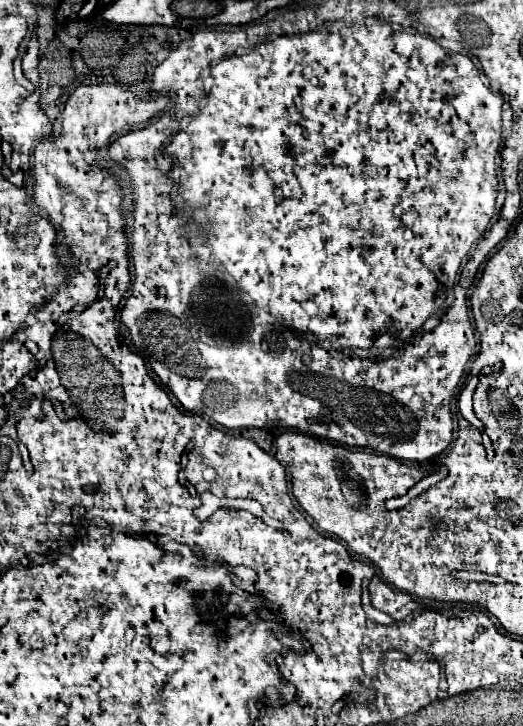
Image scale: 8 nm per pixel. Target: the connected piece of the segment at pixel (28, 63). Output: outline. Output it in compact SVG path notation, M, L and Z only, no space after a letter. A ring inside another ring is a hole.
M35 32L32 34L31 39L28 42L27 50L23 56L22 66L24 75L32 80L34 84L39 83L39 43Z

